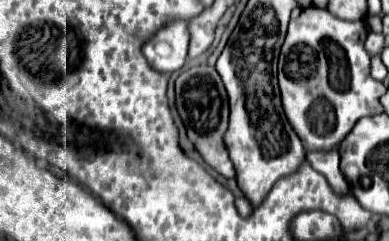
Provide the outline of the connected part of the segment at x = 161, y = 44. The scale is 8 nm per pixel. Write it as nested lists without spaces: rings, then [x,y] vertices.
[[[171,20],[143,44],[143,56],[151,68],[163,74],[171,74],[185,64],[189,48],[187,28],[189,20]]]

